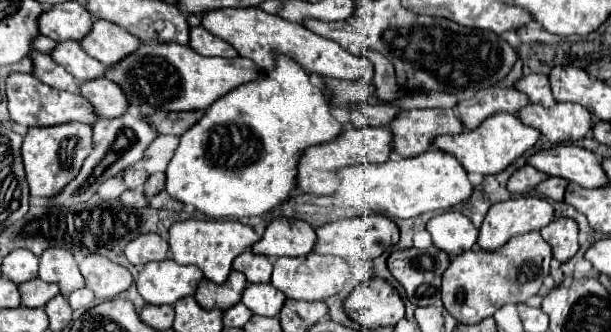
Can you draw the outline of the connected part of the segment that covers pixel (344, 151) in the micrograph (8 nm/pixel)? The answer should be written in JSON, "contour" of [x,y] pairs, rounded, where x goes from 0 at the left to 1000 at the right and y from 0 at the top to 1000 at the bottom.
{"contour":[[[565,383],[558,407],[538,431],[512,437],[496,455],[489,497],[486,497],[486,539],[483,563],[496,581],[509,587],[542,587],[552,557],[552,509],[571,503],[571,497],[591,497],[591,491],[630,491],[640,461],[640,395],[633,383]]]}

